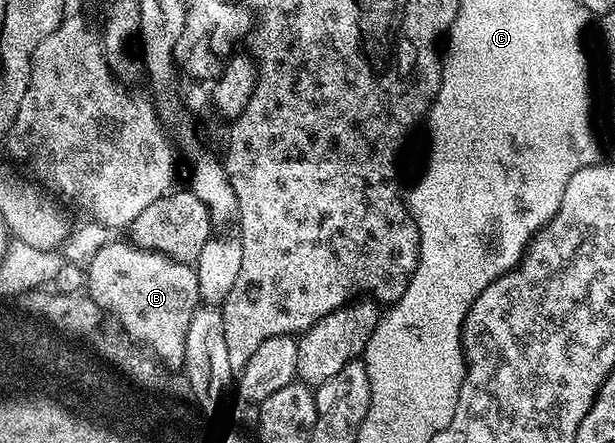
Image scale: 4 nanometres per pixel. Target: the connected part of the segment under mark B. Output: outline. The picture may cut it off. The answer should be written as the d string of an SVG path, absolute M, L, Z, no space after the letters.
M111 240L100 248L92 262L85 267L85 293L94 298L99 308L110 314L126 329L127 339L141 344L149 350L163 367L181 367L185 360L185 337L192 321L194 311L200 306L197 288L197 272L188 262L177 262L159 250L145 250L135 246L133 241L117 242Z

